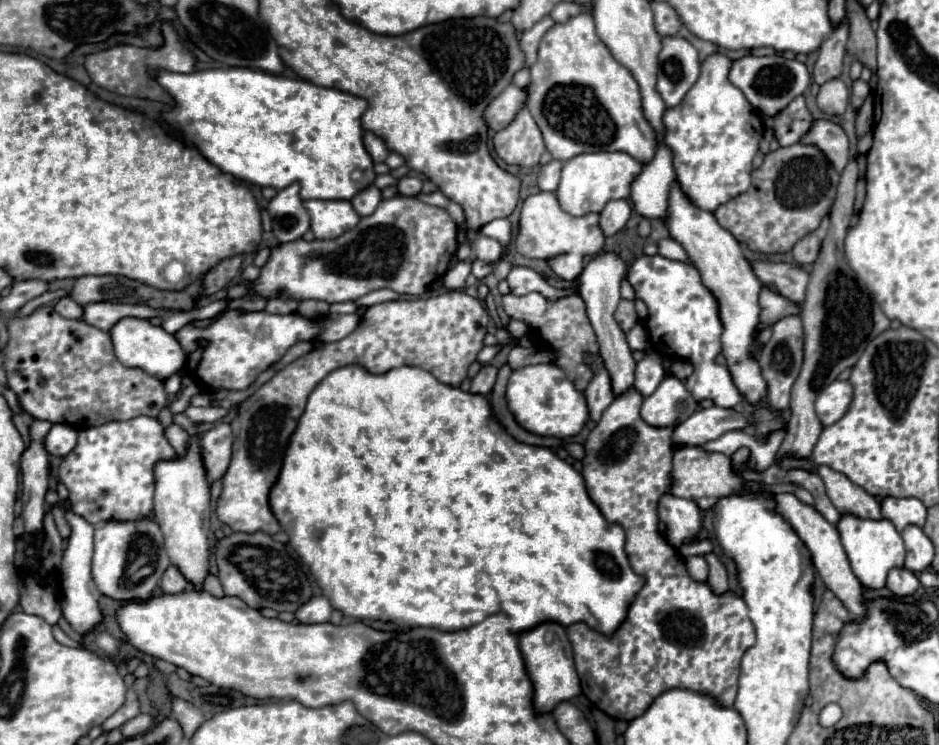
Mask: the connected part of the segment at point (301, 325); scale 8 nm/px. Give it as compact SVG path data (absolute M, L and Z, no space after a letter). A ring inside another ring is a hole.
M230 310L206 330L198 330L190 324L184 326L180 332L176 332L176 338L182 344L184 352L192 352L196 348L198 338L208 340L202 364L194 372L196 380L204 388L246 390L256 380L256 376L262 374L266 368L270 368L272 364L276 364L290 346L294 346L300 340L314 340L316 334L318 334L318 324L298 314L286 314L286 316L268 314L268 312L238 314L236 310Z

